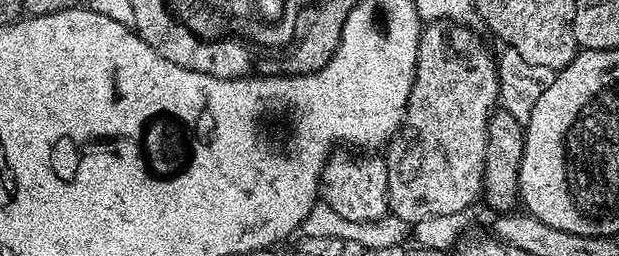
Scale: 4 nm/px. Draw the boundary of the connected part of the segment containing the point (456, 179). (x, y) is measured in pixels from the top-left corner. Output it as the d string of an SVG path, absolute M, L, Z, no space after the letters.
M433 20L422 29L421 39L417 45L417 71L411 88L409 103L405 109L405 121L400 130L388 143L383 157L387 168L387 188L389 189L389 209L399 220L414 224L429 216L444 216L452 213L463 213L470 209L472 202L482 197L485 180L485 157L487 156L487 136L489 135L489 117L499 106L499 80L497 79L497 63L494 55L489 55L487 47L481 43L481 38L468 25L458 24L448 20Z

